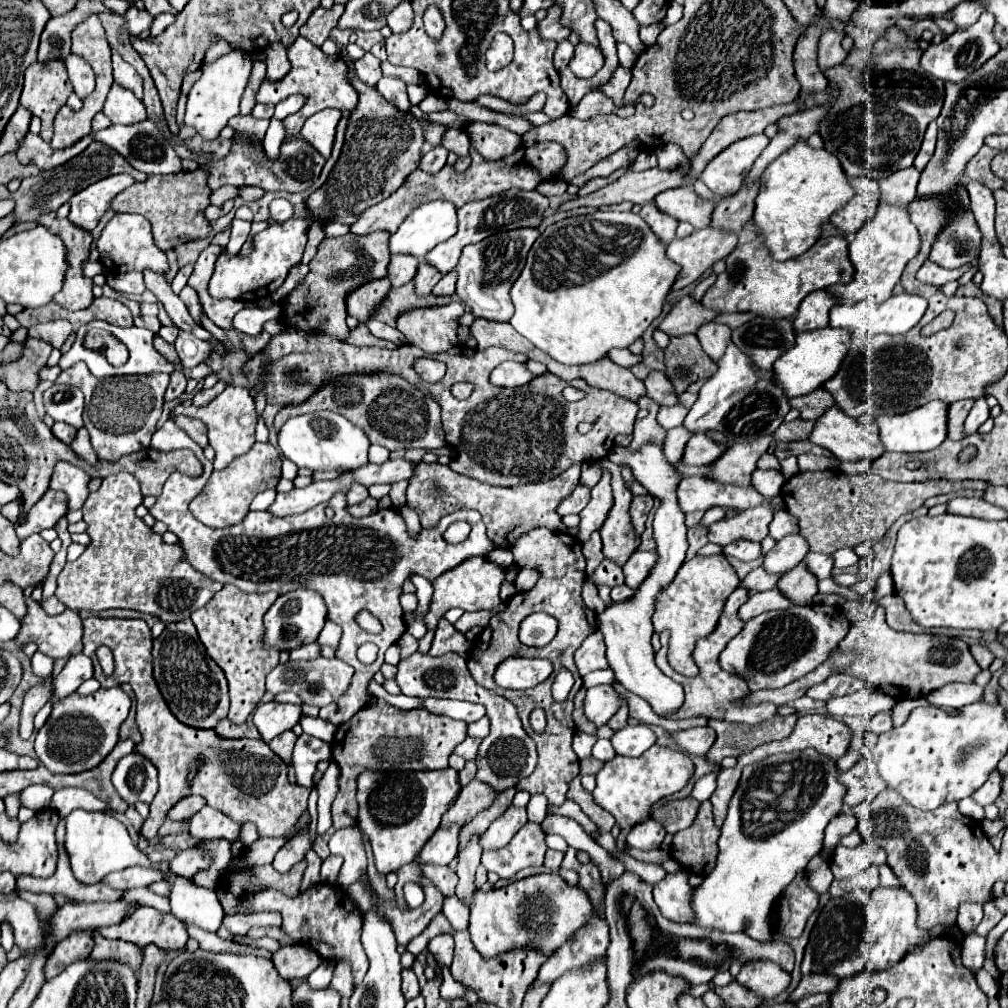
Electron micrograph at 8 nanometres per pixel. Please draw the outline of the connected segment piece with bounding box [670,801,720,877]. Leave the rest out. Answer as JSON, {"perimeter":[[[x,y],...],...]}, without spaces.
{"perimeter":[[[704,801],[698,809],[696,821],[688,829],[674,835],[670,851],[672,859],[692,873],[706,877],[716,863],[718,837],[720,829],[714,825],[712,819],[712,803]]]}

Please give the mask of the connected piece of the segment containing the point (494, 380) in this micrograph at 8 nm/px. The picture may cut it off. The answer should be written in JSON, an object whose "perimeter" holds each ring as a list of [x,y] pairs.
{"perimeter":[[[502,363],[498,365],[492,375],[490,375],[490,383],[496,387],[518,387],[518,385],[526,385],[534,375],[526,369],[524,363]]]}

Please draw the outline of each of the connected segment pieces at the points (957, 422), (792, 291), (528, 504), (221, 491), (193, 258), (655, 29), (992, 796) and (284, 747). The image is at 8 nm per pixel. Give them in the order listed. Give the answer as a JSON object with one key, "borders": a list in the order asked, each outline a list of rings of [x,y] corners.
{"borders":[[[[956,401],[950,403],[948,409],[948,439],[952,441],[960,441],[964,437],[962,429],[964,429],[964,419],[970,413],[974,401]]],[[[842,237],[818,239],[808,253],[782,263],[770,257],[770,253],[764,249],[760,239],[754,239],[750,243],[736,245],[736,249],[726,257],[726,271],[720,273],[716,283],[706,291],[706,295],[702,297],[702,305],[708,309],[714,309],[716,313],[754,313],[758,317],[770,317],[770,319],[790,319],[794,317],[800,301],[808,293],[816,289],[824,289],[828,285],[848,283],[852,281],[852,275],[854,275],[854,267],[848,259],[848,241]]],[[[418,463],[414,469],[414,477],[410,477],[410,485],[406,491],[406,505],[418,513],[422,527],[434,527],[444,515],[454,513],[458,509],[476,509],[486,523],[490,541],[494,541],[496,547],[512,549],[518,537],[536,527],[548,527],[554,533],[568,531],[568,527],[562,523],[562,515],[558,515],[556,509],[568,495],[572,495],[572,491],[578,485],[578,479],[580,479],[580,465],[572,465],[564,473],[560,473],[554,481],[528,483],[518,487],[490,487],[466,475],[454,473],[448,465]]],[[[254,443],[252,449],[242,457],[236,457],[234,463],[238,465],[238,471],[230,465],[222,471],[212,471],[206,487],[191,501],[190,511],[200,523],[218,529],[238,525],[238,521],[242,521],[242,517],[246,517],[246,513],[250,511],[248,507],[252,499],[266,489],[276,489],[276,485],[282,479],[282,457],[278,449],[274,449],[270,443]]],[[[196,239],[196,241],[190,241],[186,245],[178,245],[176,247],[176,255],[178,255],[178,267],[184,267],[184,265],[194,265],[202,253],[202,249],[206,247],[206,241],[202,239]]],[[[661,22],[649,26],[640,27],[640,39],[647,47],[650,47],[650,45],[653,45],[656,42],[658,35],[664,28],[665,26]]],[[[994,771],[994,773],[990,773],[988,781],[986,781],[978,791],[974,791],[972,799],[974,799],[978,805],[982,805],[982,807],[984,807],[984,805],[990,805],[990,803],[994,803],[994,801],[998,799],[1000,789],[1002,789],[1002,777],[1000,777],[998,771]]],[[[286,731],[286,733],[282,733],[280,737],[272,739],[268,745],[270,745],[270,749],[272,749],[272,751],[274,751],[286,765],[290,765],[290,757],[292,757],[294,741],[296,741],[294,731]]]]}

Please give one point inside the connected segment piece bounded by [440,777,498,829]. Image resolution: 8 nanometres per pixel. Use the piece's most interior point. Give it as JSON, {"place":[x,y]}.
{"place":[475,797]}

